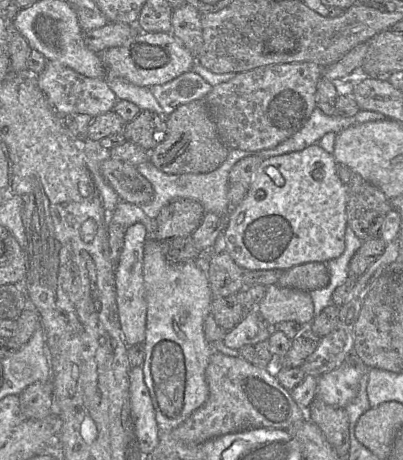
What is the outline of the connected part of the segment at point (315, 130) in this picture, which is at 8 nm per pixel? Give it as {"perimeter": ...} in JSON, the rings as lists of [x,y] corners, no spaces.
{"perimeter":[[[315,109],[305,125],[292,137],[274,148],[254,153],[259,156],[273,156],[301,151],[313,144],[318,144],[320,139],[329,132],[338,134],[353,125],[385,119],[383,114],[374,111],[360,110],[352,117],[341,117],[338,115],[327,116],[321,109]]]}

